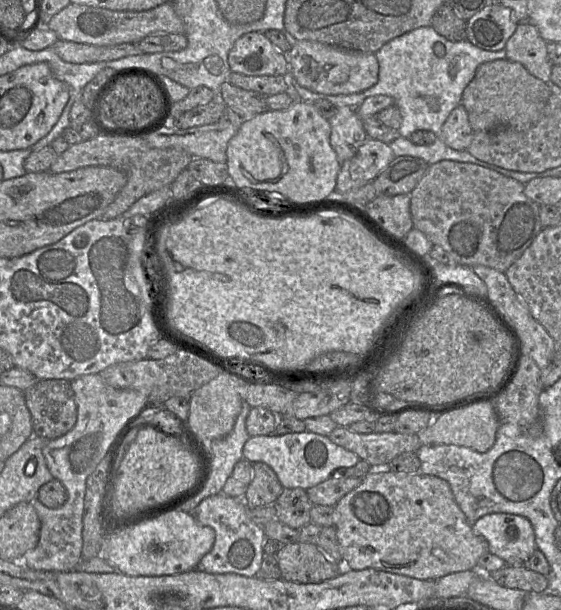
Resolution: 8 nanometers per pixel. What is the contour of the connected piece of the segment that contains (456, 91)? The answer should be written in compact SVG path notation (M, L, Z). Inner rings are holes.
M424 26L402 34L383 45L376 53L379 63L379 77L377 83L371 88L348 95L327 95L327 100L335 107L358 107L362 102L375 95L387 95L393 98L402 116L402 123L398 129L400 137L409 136L421 130L432 131L437 135L451 111L461 104L464 89L473 79L476 69L483 63L506 59L505 50L488 51L481 49L467 39L463 41L450 41L438 34L431 26Z

